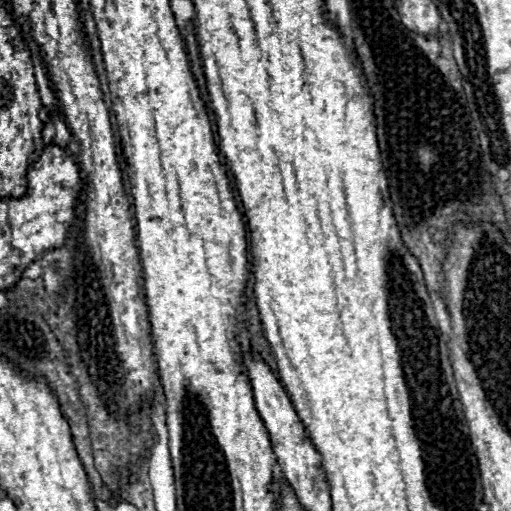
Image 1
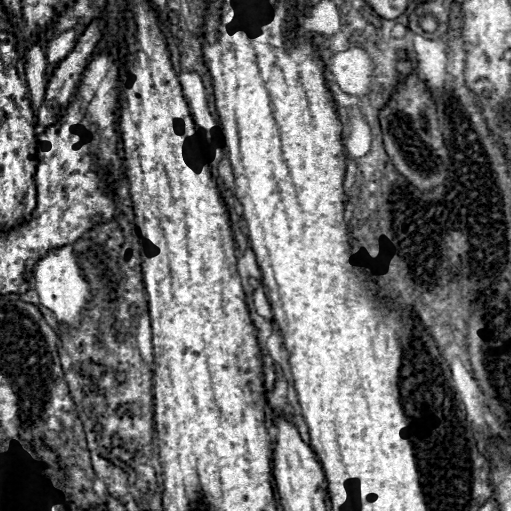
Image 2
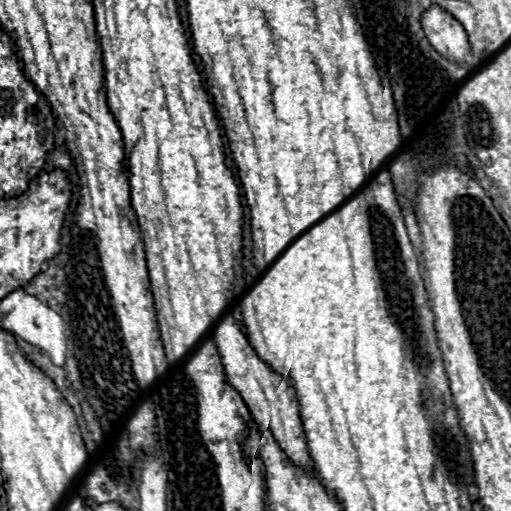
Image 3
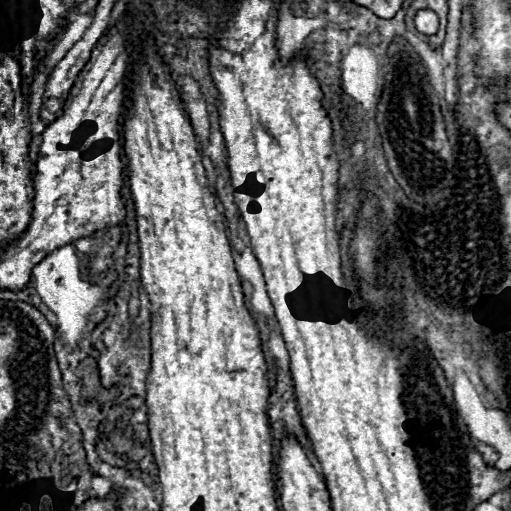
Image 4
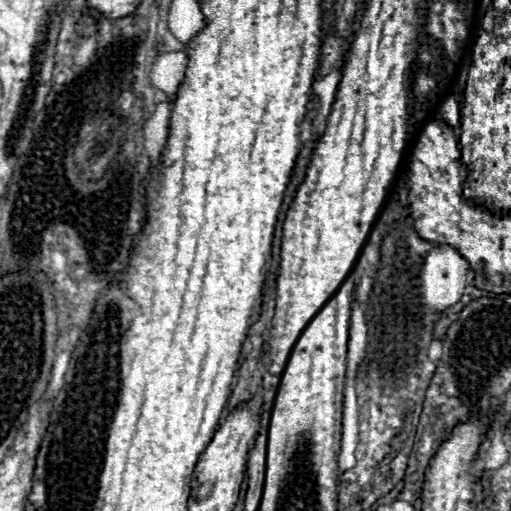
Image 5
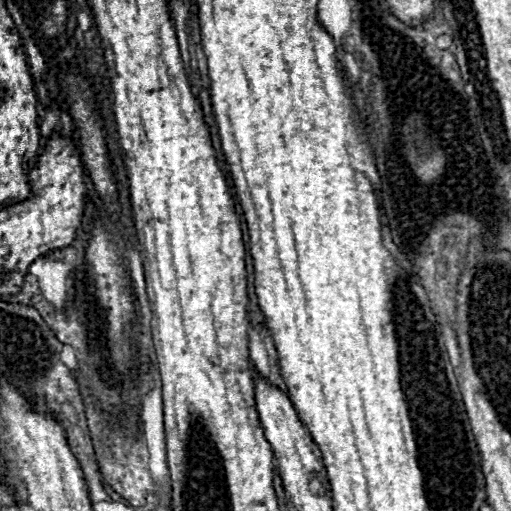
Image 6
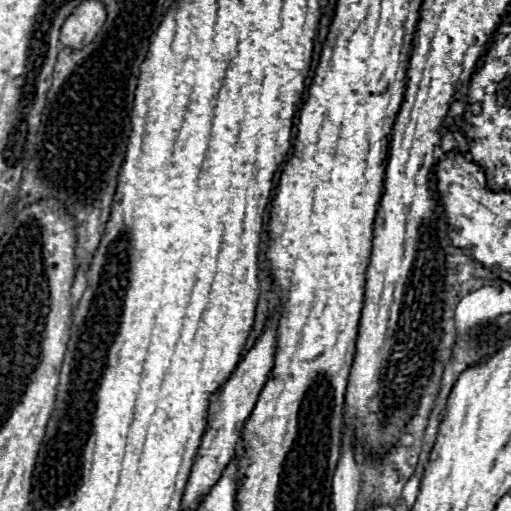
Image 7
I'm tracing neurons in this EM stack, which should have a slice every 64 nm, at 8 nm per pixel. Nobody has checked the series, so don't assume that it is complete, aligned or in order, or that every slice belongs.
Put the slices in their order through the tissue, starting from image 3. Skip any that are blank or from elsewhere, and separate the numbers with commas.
3, 7, 1, 6, 5, 2, 4

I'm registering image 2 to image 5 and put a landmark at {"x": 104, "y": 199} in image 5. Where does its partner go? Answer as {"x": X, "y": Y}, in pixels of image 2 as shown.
{"x": 412, "y": 197}

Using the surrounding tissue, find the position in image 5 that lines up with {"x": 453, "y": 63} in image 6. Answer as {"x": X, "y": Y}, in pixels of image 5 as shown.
{"x": 61, "y": 64}

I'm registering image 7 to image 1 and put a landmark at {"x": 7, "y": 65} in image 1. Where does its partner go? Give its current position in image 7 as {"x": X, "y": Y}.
{"x": 503, "y": 65}

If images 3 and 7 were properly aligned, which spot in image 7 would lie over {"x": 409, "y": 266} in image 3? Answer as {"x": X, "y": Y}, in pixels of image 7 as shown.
{"x": 94, "y": 281}

